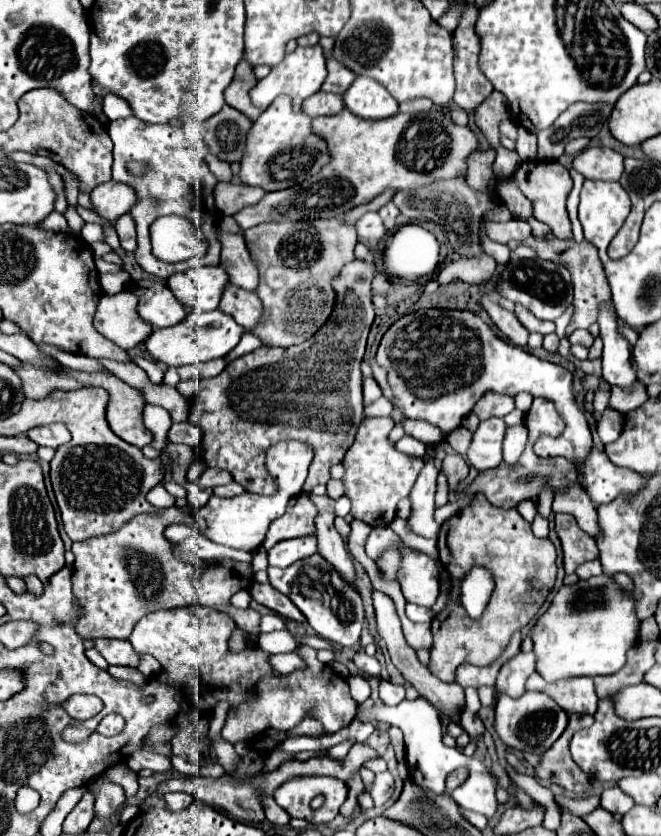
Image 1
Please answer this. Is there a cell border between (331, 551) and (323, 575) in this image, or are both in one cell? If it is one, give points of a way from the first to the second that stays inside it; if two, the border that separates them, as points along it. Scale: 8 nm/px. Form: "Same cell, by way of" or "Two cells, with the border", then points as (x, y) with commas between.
Two cells, with the border (317, 553), (325, 558), (328, 565), (333, 566), (337, 570), (341, 578), (350, 587), (355, 589)

